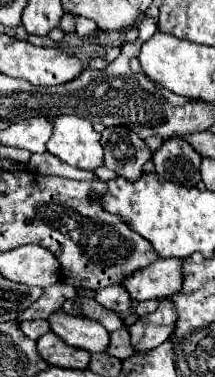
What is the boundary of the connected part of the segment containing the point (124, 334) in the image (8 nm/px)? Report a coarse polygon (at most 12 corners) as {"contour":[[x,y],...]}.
{"contour":[[128,328],[110,334],[106,350],[110,356],[126,360],[134,354]]}

